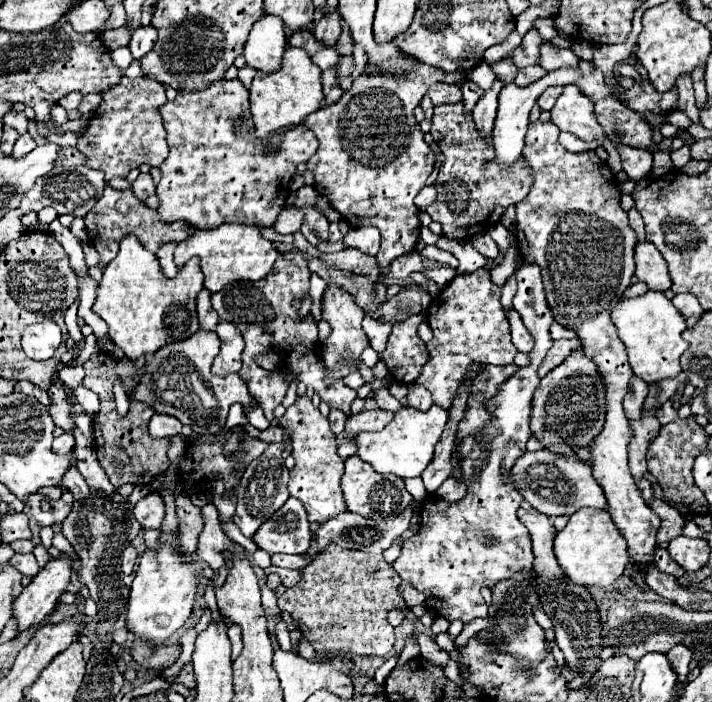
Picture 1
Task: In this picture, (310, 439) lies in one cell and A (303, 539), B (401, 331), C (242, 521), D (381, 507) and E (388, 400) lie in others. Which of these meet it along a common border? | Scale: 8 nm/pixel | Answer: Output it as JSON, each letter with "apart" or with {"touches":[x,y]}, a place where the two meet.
{"A":{"touches":[302,506]},"B":"apart","C":{"touches":[287,484]},"D":{"touches":[340,486]},"E":"apart"}

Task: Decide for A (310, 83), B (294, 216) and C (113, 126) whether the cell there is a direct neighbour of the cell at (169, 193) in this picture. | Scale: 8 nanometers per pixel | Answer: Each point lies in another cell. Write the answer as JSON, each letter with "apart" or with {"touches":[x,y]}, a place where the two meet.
{"A":{"touches":[251,114]},"B":{"touches":[277,216]},"C":{"touches":[165,132]}}

